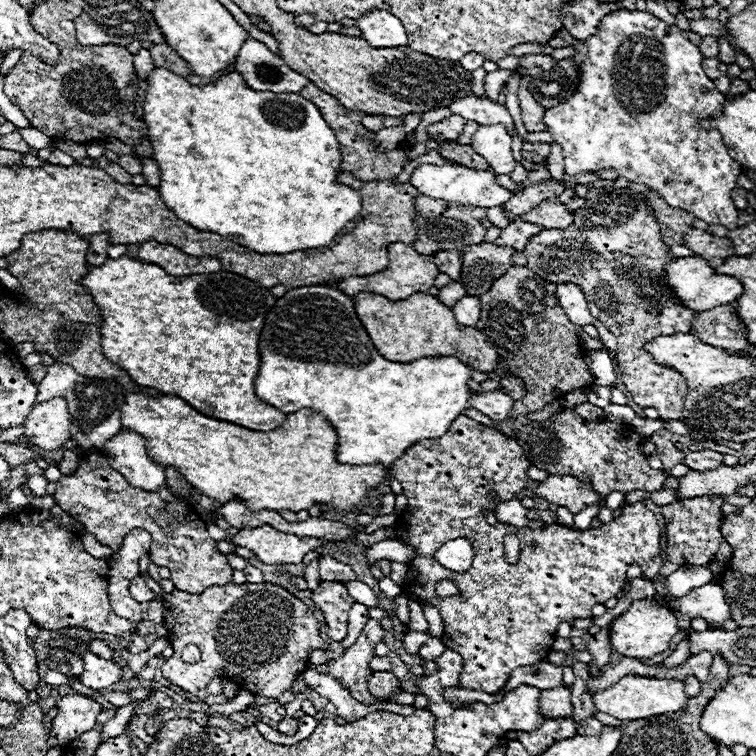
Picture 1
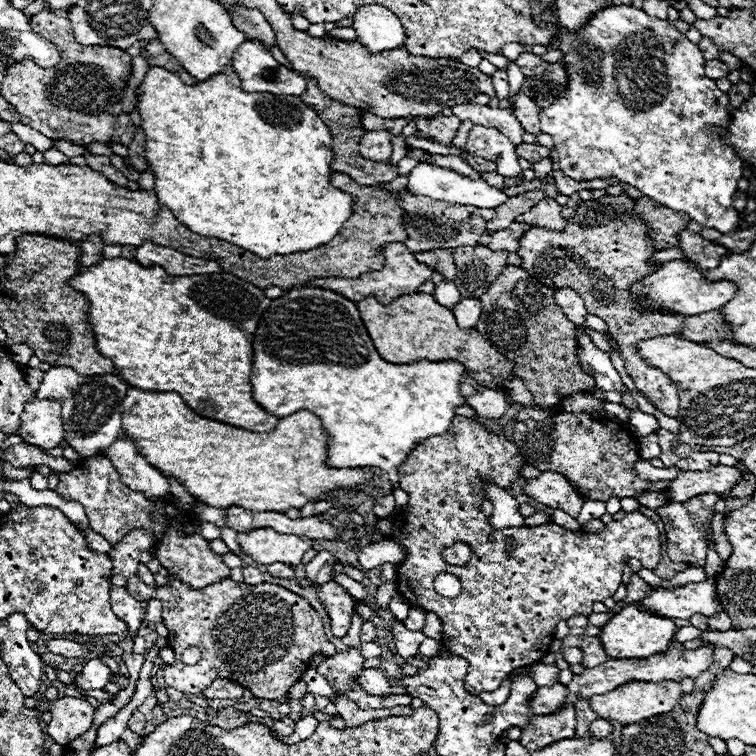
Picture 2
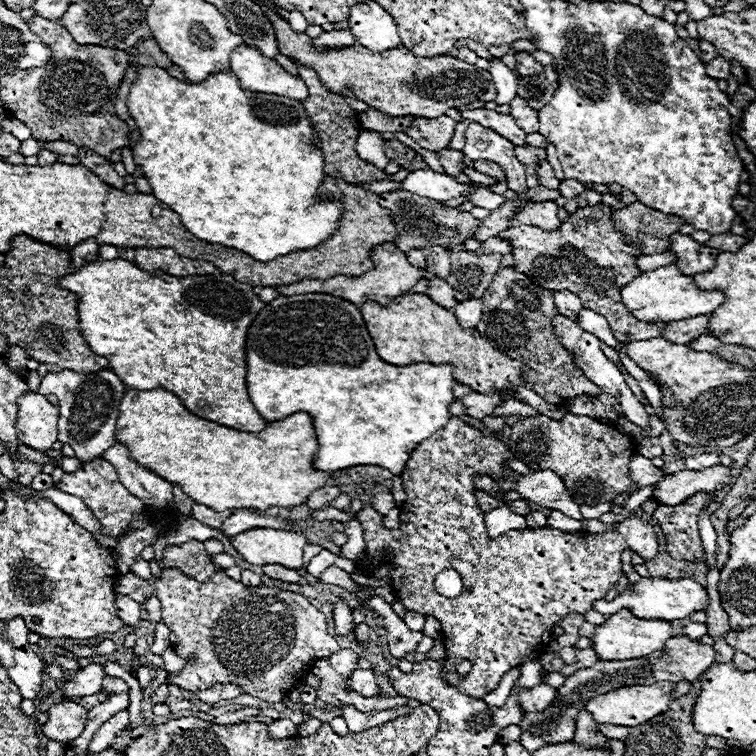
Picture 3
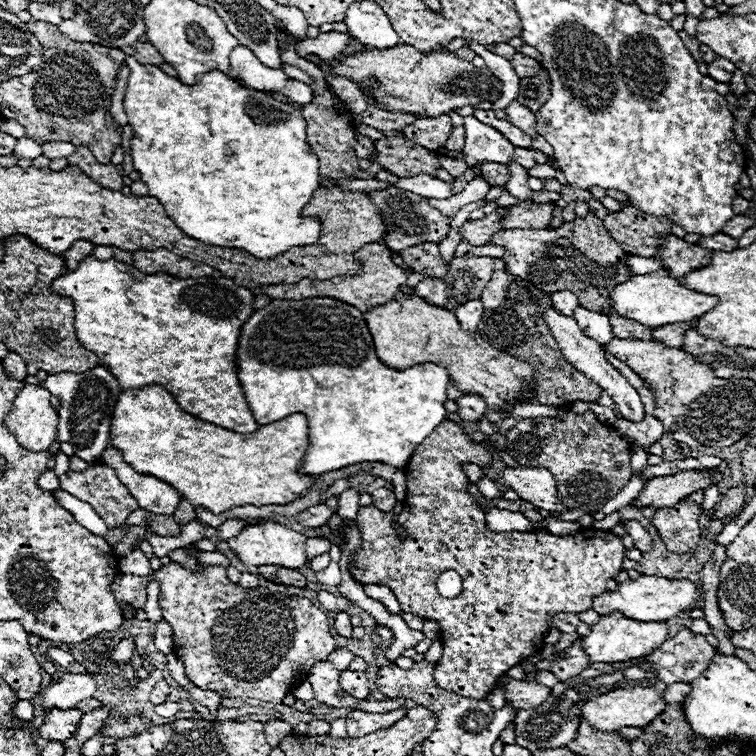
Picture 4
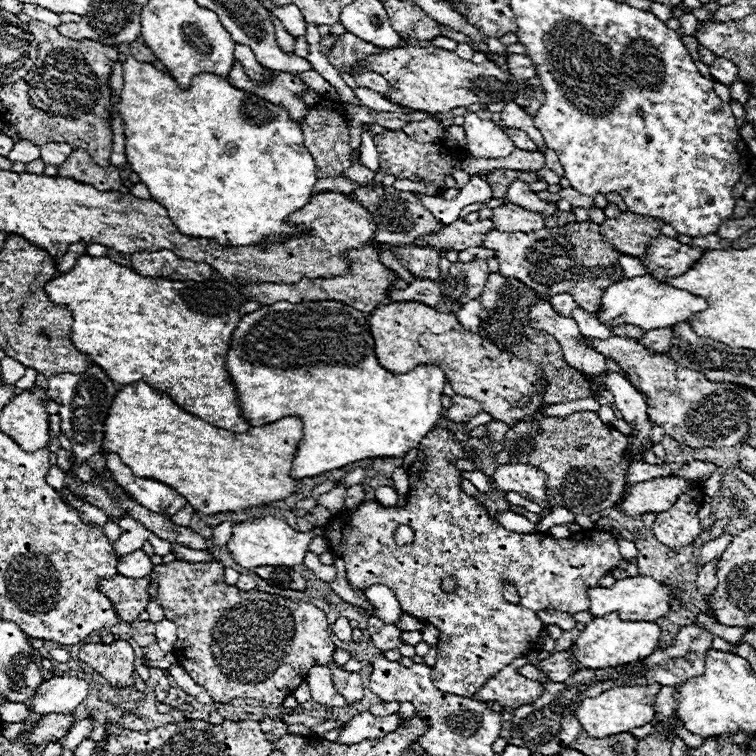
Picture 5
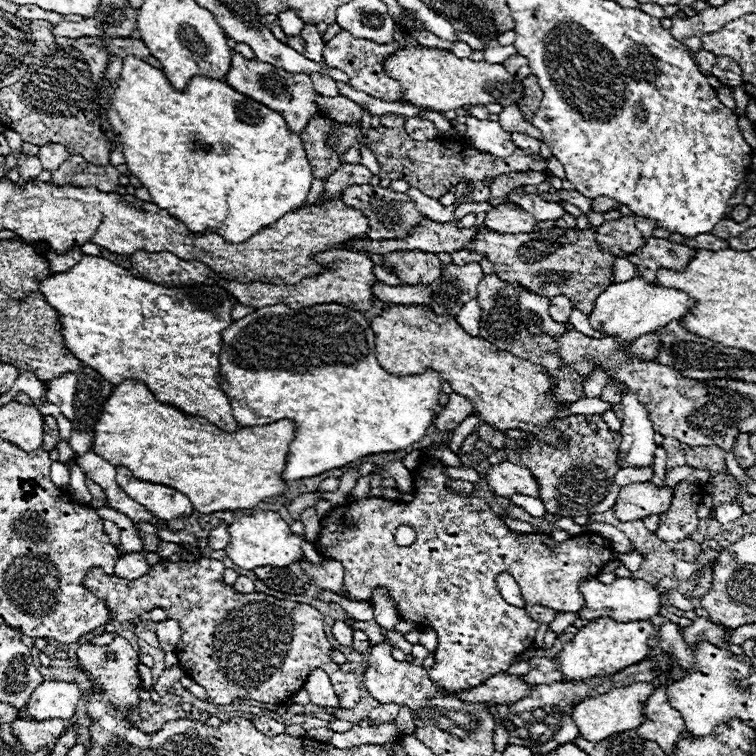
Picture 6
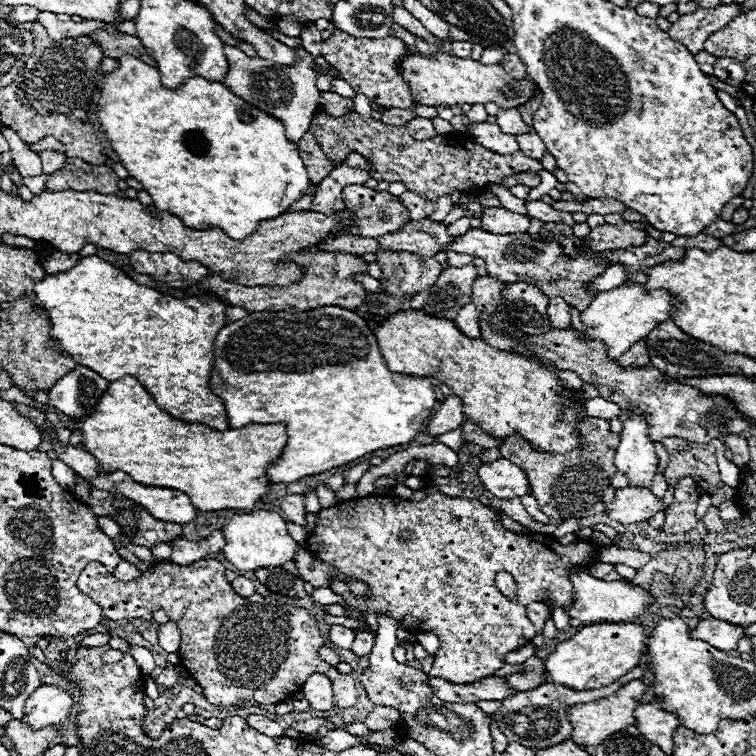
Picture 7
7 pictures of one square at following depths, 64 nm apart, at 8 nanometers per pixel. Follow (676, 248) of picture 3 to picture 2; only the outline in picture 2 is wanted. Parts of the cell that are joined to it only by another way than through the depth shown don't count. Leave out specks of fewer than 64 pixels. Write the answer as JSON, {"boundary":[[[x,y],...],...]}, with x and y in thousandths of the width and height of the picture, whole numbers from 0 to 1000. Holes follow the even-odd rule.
{"boundary":[[[902,304],[897,310],[897,328],[905,333],[905,344],[921,349],[929,360],[950,352],[958,336],[966,336],[958,325],[947,325],[939,317],[929,317],[923,310]]]}

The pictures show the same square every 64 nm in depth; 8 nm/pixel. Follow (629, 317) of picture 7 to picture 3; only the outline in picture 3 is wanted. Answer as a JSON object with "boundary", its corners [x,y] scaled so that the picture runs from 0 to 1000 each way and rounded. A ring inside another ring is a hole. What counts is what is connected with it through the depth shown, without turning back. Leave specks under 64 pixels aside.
{"boundary":[[[892,349],[876,352],[865,360],[854,360],[839,368],[820,384],[820,392],[823,402],[836,413],[836,418],[849,426],[868,426],[868,423],[889,426],[889,423],[907,423],[915,418],[939,415],[960,397],[955,386],[931,386],[921,381],[915,376],[915,365],[899,362],[899,357]]]}

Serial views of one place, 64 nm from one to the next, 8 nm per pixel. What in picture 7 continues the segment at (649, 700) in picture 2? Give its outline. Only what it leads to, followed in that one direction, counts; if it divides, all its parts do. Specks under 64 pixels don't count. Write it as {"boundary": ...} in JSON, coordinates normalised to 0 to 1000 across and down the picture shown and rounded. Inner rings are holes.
{"boundary":[[[847,899],[841,902],[831,902],[828,907],[817,910],[812,918],[783,926],[778,931],[762,931],[751,937],[751,952],[759,963],[754,979],[762,981],[765,987],[791,987],[796,979],[802,979],[807,971],[828,963],[828,960],[839,960],[839,939],[844,934],[844,926],[854,918],[854,905],[849,905]]]}

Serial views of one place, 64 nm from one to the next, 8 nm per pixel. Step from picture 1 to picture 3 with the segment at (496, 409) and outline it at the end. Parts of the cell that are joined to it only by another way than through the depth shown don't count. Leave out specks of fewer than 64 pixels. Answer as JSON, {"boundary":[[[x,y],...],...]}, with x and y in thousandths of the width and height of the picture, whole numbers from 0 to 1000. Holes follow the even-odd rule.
{"boundary":[[[622,519],[619,524],[608,526],[608,532],[616,537],[616,550],[638,556],[640,550],[651,550],[653,537],[659,537],[664,532],[664,526],[659,521],[648,521],[646,524],[646,521]]]}

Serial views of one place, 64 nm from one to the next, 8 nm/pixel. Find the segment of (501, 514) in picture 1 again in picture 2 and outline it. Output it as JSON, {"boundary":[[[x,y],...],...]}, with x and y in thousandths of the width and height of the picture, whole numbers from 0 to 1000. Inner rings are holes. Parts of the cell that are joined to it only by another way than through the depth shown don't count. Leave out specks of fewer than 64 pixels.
{"boundary":[[[640,638],[640,651],[653,667],[653,677],[646,685],[646,693],[653,701],[693,696],[693,683],[685,677],[685,664],[669,648],[651,638]]]}

